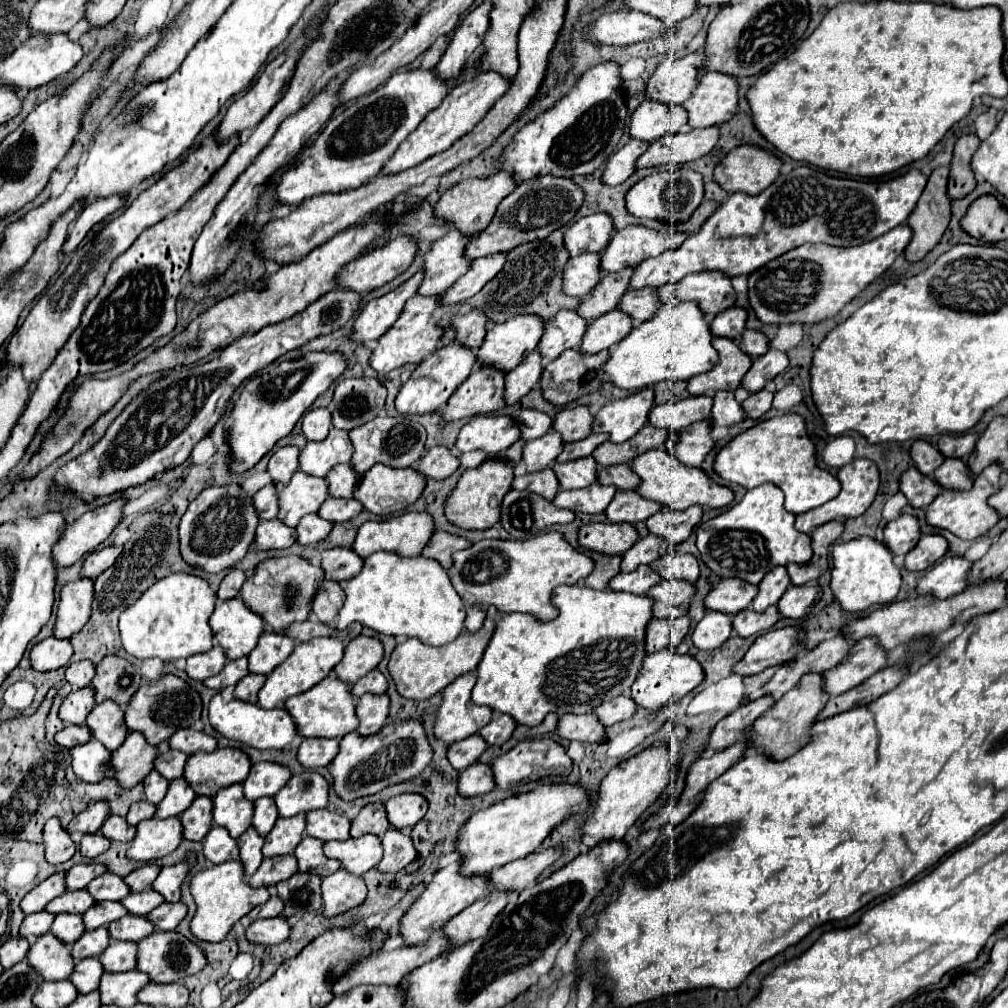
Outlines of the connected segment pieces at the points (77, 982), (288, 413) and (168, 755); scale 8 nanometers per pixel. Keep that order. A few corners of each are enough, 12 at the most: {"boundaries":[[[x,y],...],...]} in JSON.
{"boundaries":[[[99,957],[75,965],[71,981],[79,993],[97,989],[103,975]],[[339,351],[245,383],[225,421],[229,469],[251,469],[349,367]],[[159,747],[155,769],[169,781],[183,777],[189,755]]]}

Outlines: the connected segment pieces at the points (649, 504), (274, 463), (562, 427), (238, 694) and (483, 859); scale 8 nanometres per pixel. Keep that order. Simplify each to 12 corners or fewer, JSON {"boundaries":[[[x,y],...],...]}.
{"boundaries":[[[617,491],[605,515],[611,523],[639,523],[659,503],[637,491]],[[295,445],[273,453],[267,471],[277,485],[285,485],[299,469]],[[587,405],[565,407],[553,419],[563,441],[593,433]],[[245,675],[235,687],[235,699],[257,703],[265,675]],[[539,783],[483,809],[459,831],[463,875],[533,853],[587,789]]]}

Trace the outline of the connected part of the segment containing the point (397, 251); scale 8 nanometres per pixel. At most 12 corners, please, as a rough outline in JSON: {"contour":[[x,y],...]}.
{"contour":[[411,235],[357,257],[339,287],[365,293],[401,275],[417,257]]}

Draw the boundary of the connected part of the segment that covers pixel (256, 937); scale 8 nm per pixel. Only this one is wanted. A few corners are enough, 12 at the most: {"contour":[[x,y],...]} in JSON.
{"contour":[[257,919],[247,927],[247,939],[277,945],[291,933],[289,921]]}

